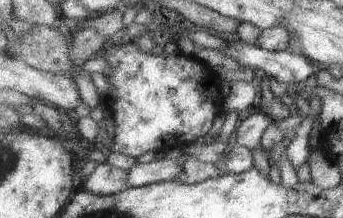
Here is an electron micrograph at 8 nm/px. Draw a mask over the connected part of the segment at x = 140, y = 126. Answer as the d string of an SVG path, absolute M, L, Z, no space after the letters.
M126 39L125 42L109 43L107 48L104 48L103 55L107 65L104 74L108 82L104 104L113 118L112 150L117 154L135 159L146 152L162 155L172 148L189 146L212 130L214 120L224 110L224 81L206 62L198 60L191 53L182 51L174 56L166 56L161 49L142 52L138 46Z

